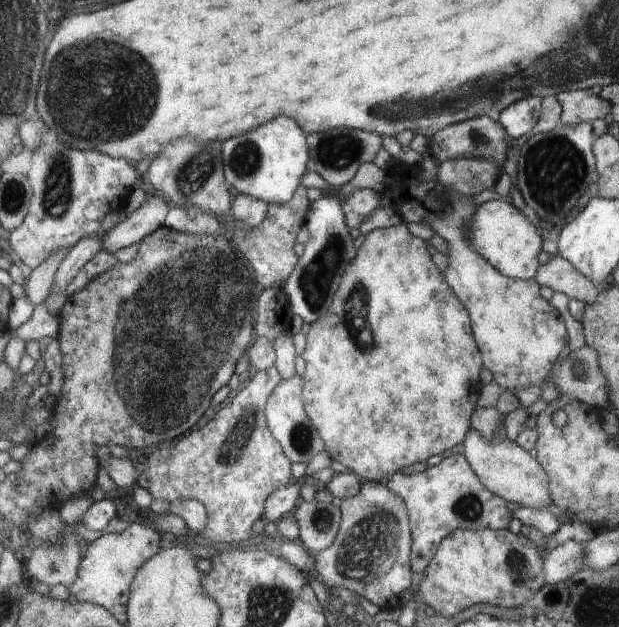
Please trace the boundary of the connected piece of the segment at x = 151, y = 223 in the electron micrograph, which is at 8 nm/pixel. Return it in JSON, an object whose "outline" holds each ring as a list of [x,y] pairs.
{"outline":[[[152,190],[148,191],[148,199],[138,209],[134,214],[127,214],[124,216],[123,220],[113,227],[111,230],[108,230],[102,237],[102,247],[107,252],[111,254],[116,253],[118,249],[124,249],[129,245],[136,245],[144,239],[147,235],[150,235],[153,231],[156,231],[159,227],[165,225],[165,217],[167,216],[168,207],[163,203],[163,197],[155,193]]]}

